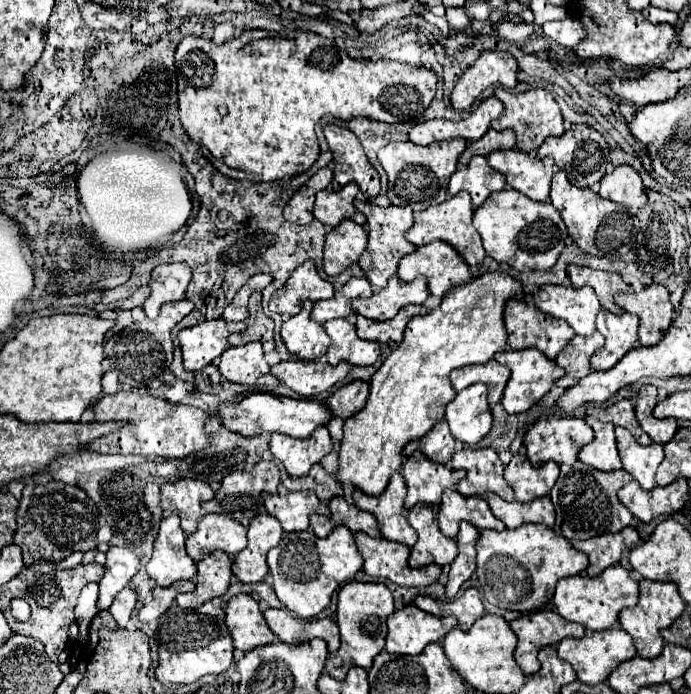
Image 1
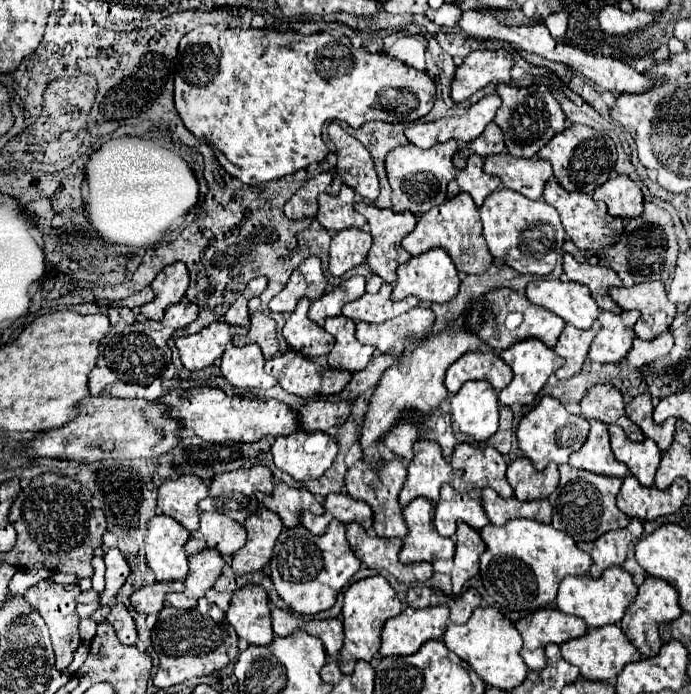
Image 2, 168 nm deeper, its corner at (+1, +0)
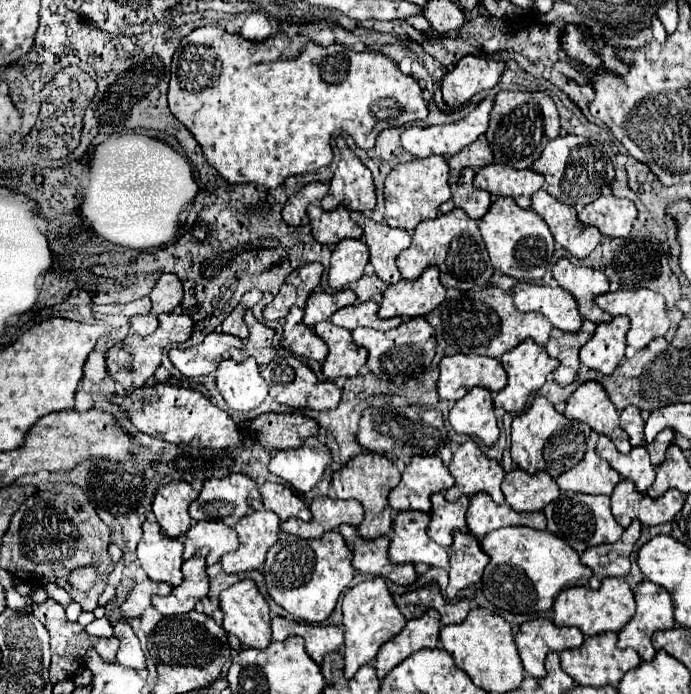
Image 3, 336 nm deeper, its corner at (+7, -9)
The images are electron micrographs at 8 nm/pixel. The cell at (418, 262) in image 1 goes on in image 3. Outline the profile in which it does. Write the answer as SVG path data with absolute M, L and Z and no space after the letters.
M429 267L417 281L401 279L383 291L379 317L419 317L431 313L445 299L445 287L439 281L439 269Z

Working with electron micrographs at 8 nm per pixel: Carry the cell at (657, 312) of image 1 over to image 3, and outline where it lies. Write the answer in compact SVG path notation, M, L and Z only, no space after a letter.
M617 289L615 293L603 293L595 299L595 303L607 311L609 315L627 315L631 319L631 329L627 335L627 345L633 349L643 349L649 345L651 339L661 337L669 329L669 319L667 319L667 309L665 309L665 299L663 295L651 291L651 289Z

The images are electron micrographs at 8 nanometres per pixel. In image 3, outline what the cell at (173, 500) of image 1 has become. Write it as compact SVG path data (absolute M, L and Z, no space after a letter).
M171 481L155 491L153 513L167 537L181 537L191 525L189 503L197 499L197 491L185 481Z

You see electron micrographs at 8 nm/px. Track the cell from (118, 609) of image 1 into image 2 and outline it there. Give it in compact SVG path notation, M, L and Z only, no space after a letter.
M115 604L111 606L111 612L109 612L109 618L107 618L115 632L117 632L117 638L123 642L123 644L135 644L137 640L137 630L135 630L135 622L129 614L129 610L123 606L123 604Z

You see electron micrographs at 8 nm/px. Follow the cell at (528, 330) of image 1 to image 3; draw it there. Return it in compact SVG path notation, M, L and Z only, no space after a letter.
M485 287L481 291L463 291L447 299L441 307L443 339L457 353L477 353L499 359L505 351L517 347L523 339L531 337L535 343L545 345L551 333L551 323L543 315L521 313L513 307L513 297L499 287Z

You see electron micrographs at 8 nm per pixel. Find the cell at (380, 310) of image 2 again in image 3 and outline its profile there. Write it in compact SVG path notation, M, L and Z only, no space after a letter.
M365 301L359 305L349 305L349 307L339 309L331 317L331 323L335 323L337 327L345 327L349 331L353 331L357 327L371 327L371 329L379 329L379 331L389 331L389 329L397 327L399 323L403 323L403 319L399 319L399 317L381 319L377 315L377 303Z

